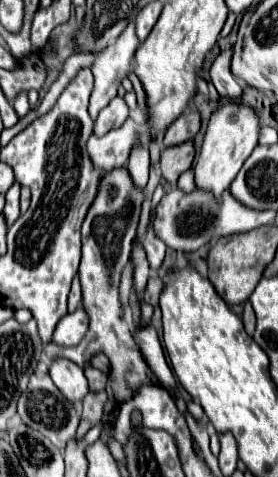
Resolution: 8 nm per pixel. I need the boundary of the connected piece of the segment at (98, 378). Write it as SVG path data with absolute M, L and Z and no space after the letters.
M89 367L84 370L85 376L88 381L90 392L98 392L104 390L108 380L104 380L106 376L103 372L89 371Z

